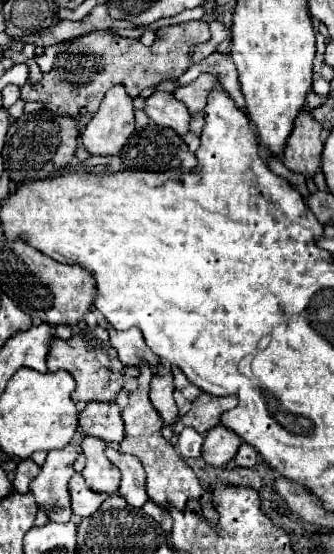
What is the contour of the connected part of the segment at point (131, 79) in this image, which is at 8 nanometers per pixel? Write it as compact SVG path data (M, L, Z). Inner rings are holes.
M188 21L188 23L180 23L180 25L172 25L172 27L162 27L156 31L156 39L150 47L142 45L138 39L124 39L124 37L112 35L108 31L86 33L82 37L74 37L70 41L70 47L62 49L56 55L52 71L44 73L40 81L32 83L28 79L26 85L20 87L20 99L22 101L42 101L48 111L52 111L56 115L70 115L72 119L76 119L78 133L82 133L86 123L98 111L100 101L110 87L124 85L126 93L130 97L138 97L138 93L146 87L156 87L164 79L178 79L190 67L190 55L188 55L190 47L198 45L198 43L206 43L206 41L210 41L210 31L208 31L208 23L204 23L204 21Z

